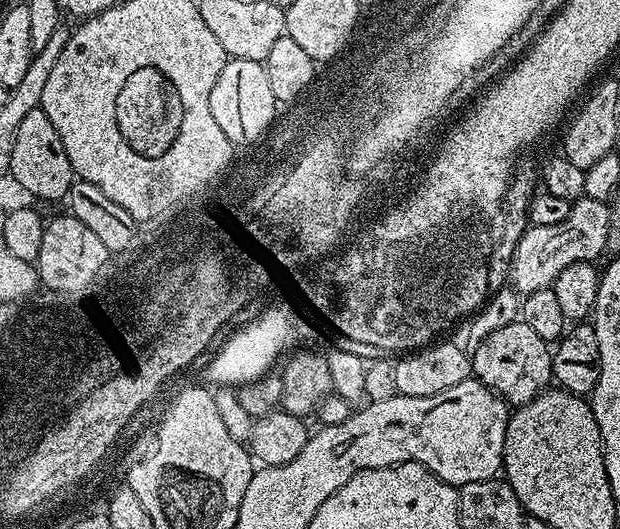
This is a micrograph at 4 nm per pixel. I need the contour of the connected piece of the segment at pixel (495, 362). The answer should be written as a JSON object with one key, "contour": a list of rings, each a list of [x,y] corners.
{"contour":[[[516,322],[493,330],[493,334],[489,334],[480,344],[474,345],[470,353],[471,371],[474,379],[495,391],[508,405],[518,406],[529,403],[547,391],[553,380],[551,354],[548,341],[543,340],[537,330],[525,323]]]}

